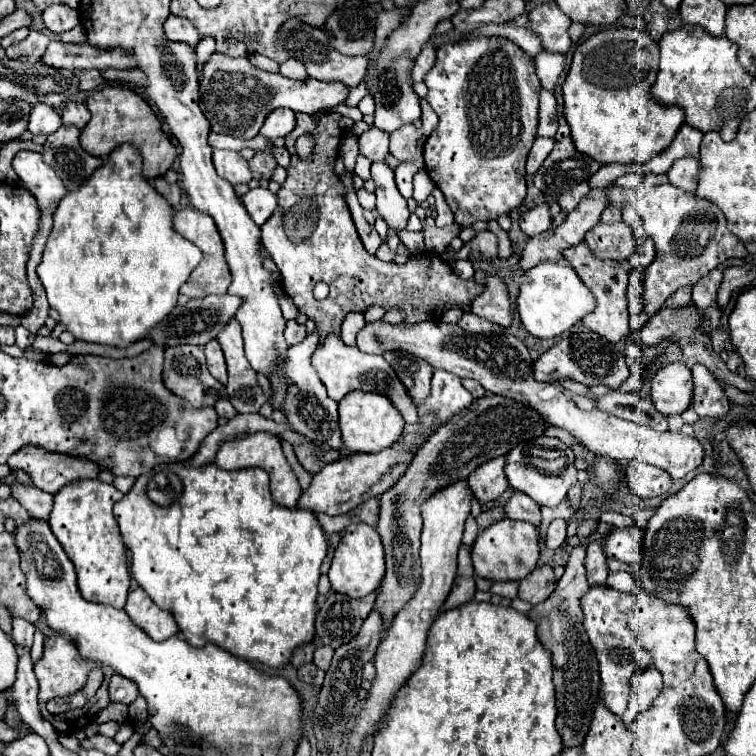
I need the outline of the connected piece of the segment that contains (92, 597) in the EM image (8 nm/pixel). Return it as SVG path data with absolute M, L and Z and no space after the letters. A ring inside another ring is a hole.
M81 479L65 485L55 495L55 505L49 515L49 527L61 541L67 557L77 569L79 591L87 601L123 607L129 593L129 567L125 545L113 515L113 505L123 499L123 493L99 479Z

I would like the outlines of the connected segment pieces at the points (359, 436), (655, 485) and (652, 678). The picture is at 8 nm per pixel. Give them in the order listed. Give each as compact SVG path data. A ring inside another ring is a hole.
M355 391L339 401L339 427L341 427L341 439L345 451L371 453L391 447L401 437L405 421L387 397Z
M629 461L625 465L625 481L641 499L659 497L671 487L671 477L663 469L657 469L643 461Z
M651 665L649 669L643 669L643 671L637 671L633 677L631 677L631 683L633 683L633 693L631 693L631 699L629 699L629 709L623 713L621 721L625 723L625 727L633 729L635 725L635 717L647 709L651 709L653 701L659 697L661 689L663 689L663 683L661 683L661 675L659 671Z

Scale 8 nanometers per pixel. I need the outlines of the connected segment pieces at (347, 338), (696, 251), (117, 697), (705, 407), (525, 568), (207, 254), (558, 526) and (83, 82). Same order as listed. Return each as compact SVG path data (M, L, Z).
M349 313L343 319L343 327L341 327L341 339L345 345L355 345L355 335L357 331L365 325L365 319L361 313Z
M645 175L643 183L631 191L629 205L641 215L647 235L655 241L657 257L645 269L643 305L645 313L653 315L677 289L695 285L701 277L713 271L719 263L739 257L743 259L739 239L727 231L725 217L717 205L697 199L691 193L675 189L665 175Z
M113 675L111 681L109 681L109 695L111 695L111 701L113 703L125 703L125 705L131 705L139 691L137 691L137 685L131 683L129 679L121 677L121 675Z
M695 363L693 373L693 409L699 417L723 417L729 409L729 399L723 393L723 387L717 383L711 371L705 365Z
M501 519L485 527L471 545L471 559L475 575L489 581L519 581L529 575L539 561L539 535L537 527L527 521Z
M179 209L173 215L173 229L179 235L183 235L185 239L189 239L191 243L195 243L203 251L201 263L193 269L193 273L187 279L187 283L181 287L181 293L191 297L191 299L205 297L209 293L225 295L227 287L231 283L231 275L229 275L229 265L225 261L225 253L223 253L223 241L221 241L221 235L219 235L217 227L215 227L215 221L207 213L199 213L195 209Z
M555 519L549 529L547 529L547 535L545 535L545 545L549 549L559 549L561 543L565 541L565 527L567 527L567 521L565 519Z
M89 69L89 71L79 71L75 73L79 77L79 87L81 91L89 91L89 89L95 89L97 85L103 83L103 77L97 69Z

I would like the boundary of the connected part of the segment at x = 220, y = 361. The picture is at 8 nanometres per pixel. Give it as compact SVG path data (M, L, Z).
M213 339L213 341L209 341L203 349L205 349L209 373L211 373L217 381L221 381L221 383L225 385L225 383L227 383L227 367L225 367L225 359L223 359L223 351L221 351L219 343Z

